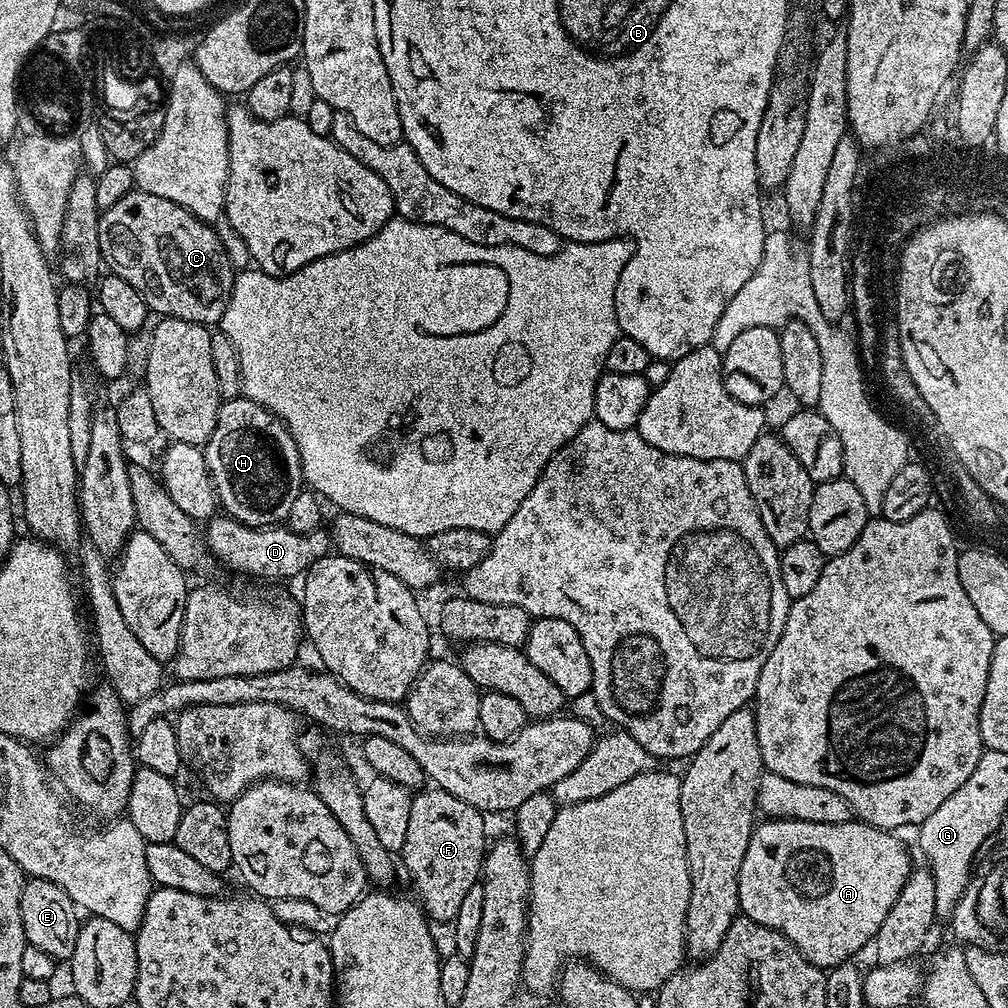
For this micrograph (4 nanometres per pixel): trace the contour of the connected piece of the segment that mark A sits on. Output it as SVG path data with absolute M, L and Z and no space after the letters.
M765 819L752 829L746 858L738 878L740 912L762 926L778 930L814 966L833 968L845 963L859 948L875 941L878 926L890 914L890 906L902 894L914 861L908 857L899 835L863 822L815 824L801 820Z

